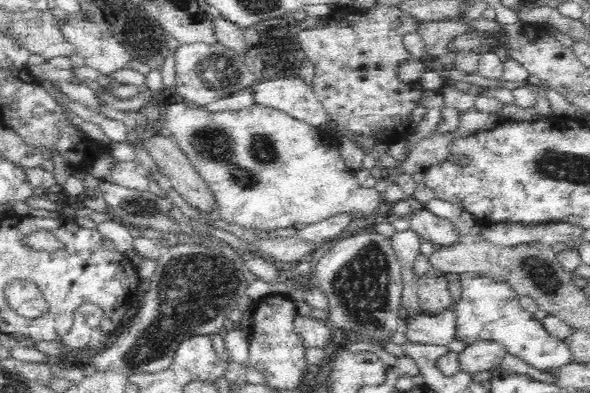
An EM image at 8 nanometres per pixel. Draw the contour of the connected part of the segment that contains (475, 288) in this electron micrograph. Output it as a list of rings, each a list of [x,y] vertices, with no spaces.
[[[463,274],[460,280],[462,296],[455,304],[456,340],[467,344],[475,341],[499,342],[507,347],[509,354],[518,356],[540,371],[573,363],[573,353],[568,344],[551,336],[540,320],[522,308],[519,297],[504,282],[495,282],[491,278],[475,278],[470,274]]]

